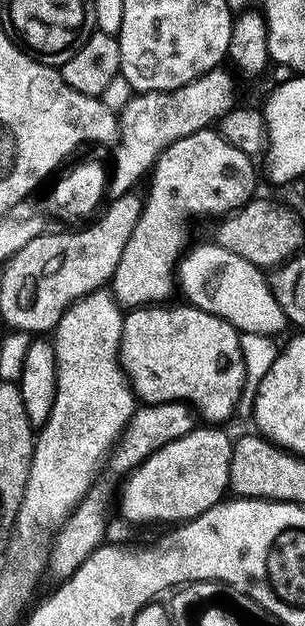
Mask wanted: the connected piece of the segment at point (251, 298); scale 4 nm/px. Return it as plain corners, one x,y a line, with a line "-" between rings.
209,242
203,246
192,247
178,265
178,285
181,294
188,299
188,305
203,310
204,313
215,314
223,318
240,333
276,337
289,323
278,299
273,294
272,283
268,275
247,262
237,254
231,254
225,247
219,247
215,242

